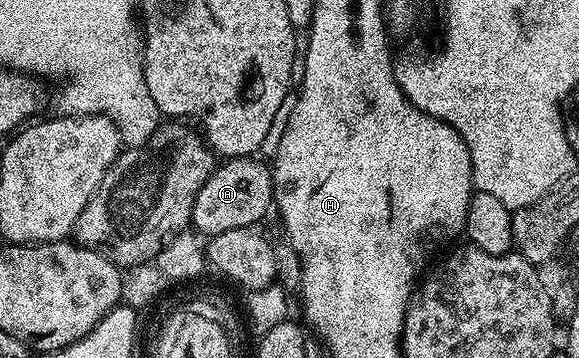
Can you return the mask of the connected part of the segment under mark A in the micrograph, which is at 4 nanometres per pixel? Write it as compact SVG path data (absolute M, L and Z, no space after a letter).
M233 157L216 164L193 203L191 225L196 234L210 239L221 235L221 231L233 231L233 227L259 225L262 217L272 212L275 188L271 185L271 169L255 160L259 159Z

